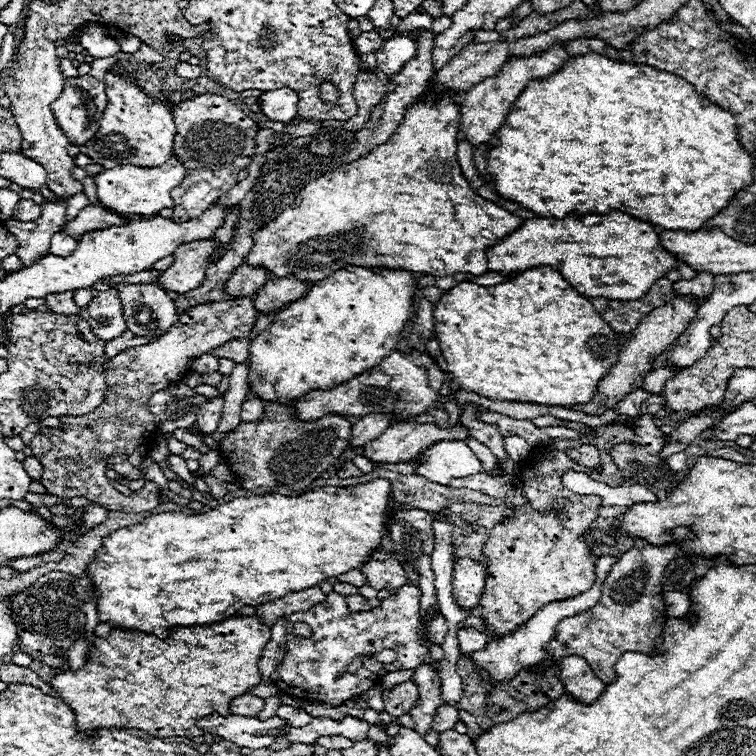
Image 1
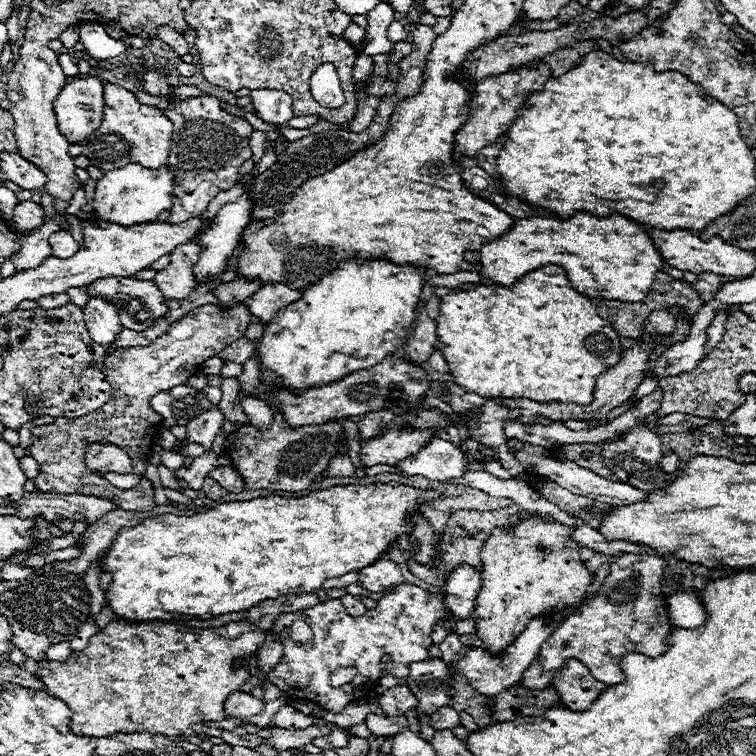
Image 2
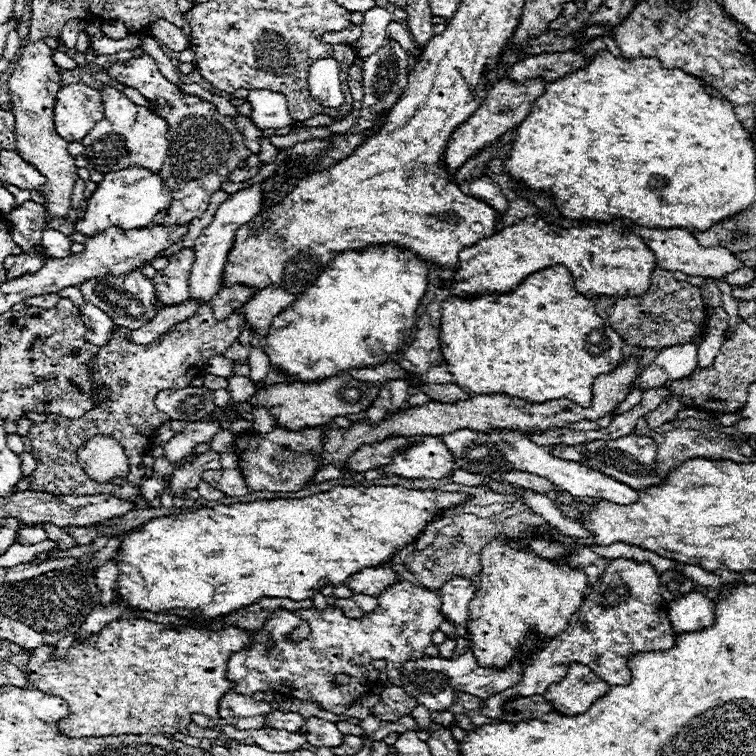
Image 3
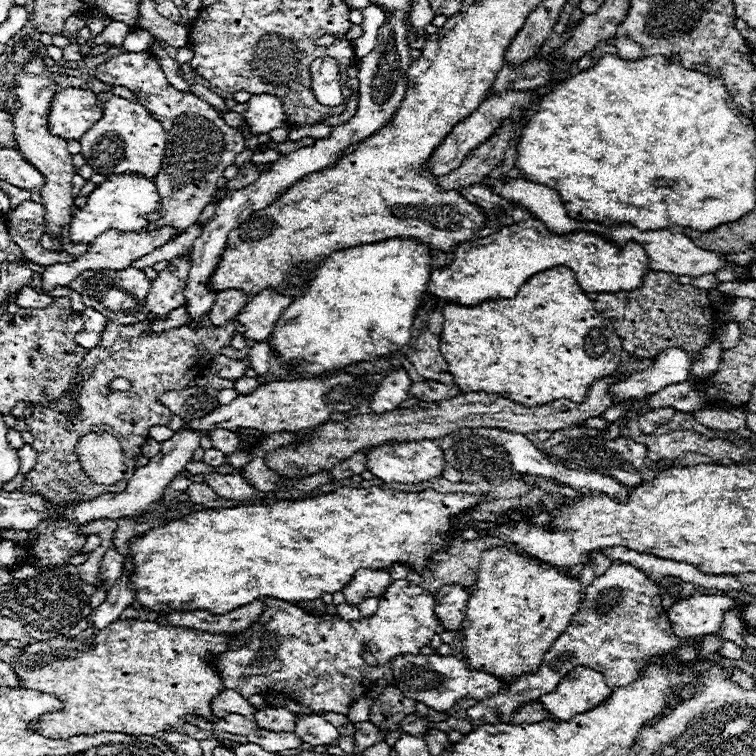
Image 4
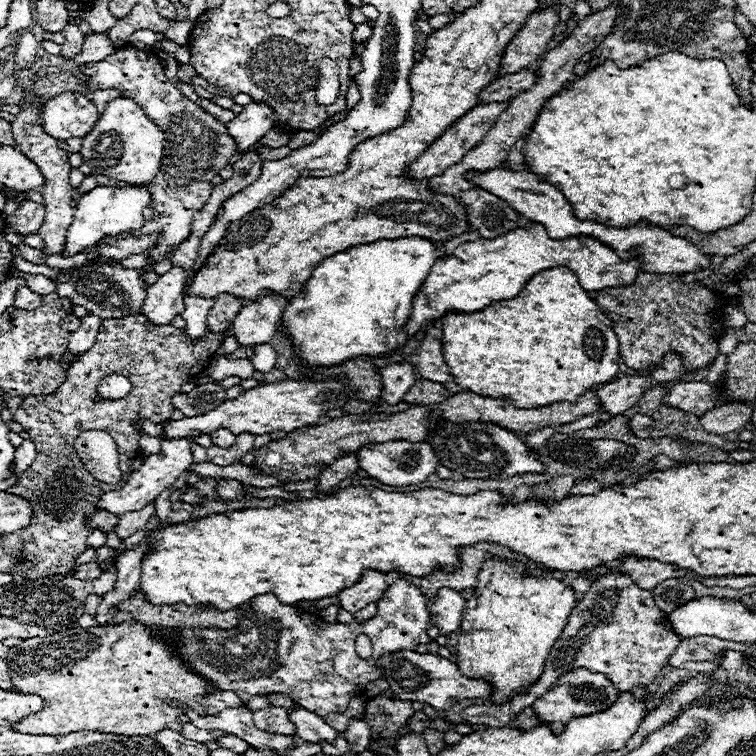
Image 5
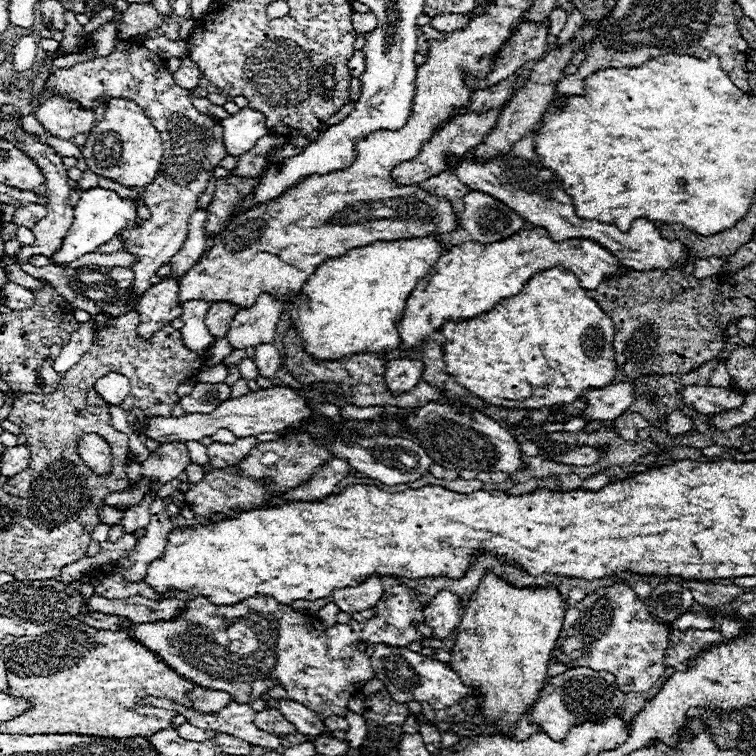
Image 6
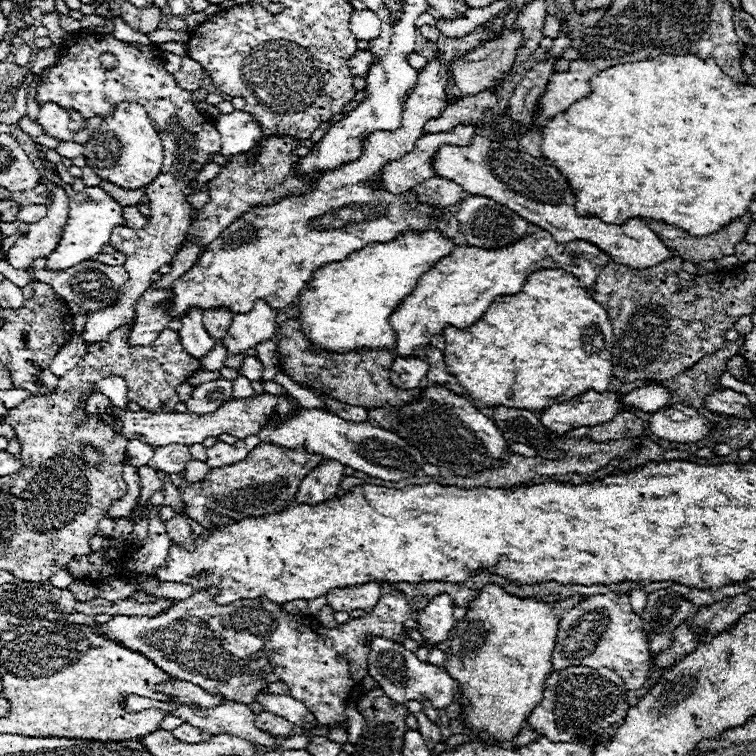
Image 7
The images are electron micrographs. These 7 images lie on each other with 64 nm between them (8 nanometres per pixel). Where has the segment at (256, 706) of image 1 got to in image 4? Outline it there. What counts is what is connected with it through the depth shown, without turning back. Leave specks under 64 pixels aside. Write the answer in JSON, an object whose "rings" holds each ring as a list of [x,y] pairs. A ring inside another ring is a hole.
{"rings":[[[224,690],[212,700],[212,714],[216,718],[224,718],[224,714],[244,714],[252,718],[256,714],[256,708],[238,692],[234,690]]]}

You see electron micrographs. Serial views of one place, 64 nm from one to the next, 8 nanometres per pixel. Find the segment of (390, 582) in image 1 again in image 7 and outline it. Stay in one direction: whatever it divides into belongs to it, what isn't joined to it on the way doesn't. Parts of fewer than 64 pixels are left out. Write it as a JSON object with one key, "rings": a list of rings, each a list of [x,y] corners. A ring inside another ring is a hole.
{"rings":[[[368,582],[364,586],[350,586],[350,588],[340,588],[340,590],[330,590],[326,594],[328,604],[336,612],[350,612],[350,610],[370,610],[376,606],[380,600],[380,584],[378,582]]]}

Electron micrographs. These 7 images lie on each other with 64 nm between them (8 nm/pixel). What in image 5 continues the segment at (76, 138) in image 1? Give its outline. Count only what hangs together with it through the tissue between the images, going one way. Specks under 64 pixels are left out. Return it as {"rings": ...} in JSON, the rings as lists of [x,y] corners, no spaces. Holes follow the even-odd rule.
{"rings":[[[62,92],[44,104],[40,124],[52,138],[68,140],[86,136],[98,118],[100,114],[90,98],[78,92]]]}

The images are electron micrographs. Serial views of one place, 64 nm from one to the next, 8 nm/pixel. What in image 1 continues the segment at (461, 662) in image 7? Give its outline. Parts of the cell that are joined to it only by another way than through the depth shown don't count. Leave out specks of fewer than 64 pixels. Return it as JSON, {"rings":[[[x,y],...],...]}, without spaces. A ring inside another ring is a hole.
{"rings":[[[618,422],[596,426],[592,430],[594,436],[587,435],[578,440],[552,440],[548,446],[536,448],[536,462],[530,458],[520,462],[518,480],[522,482],[522,496],[528,502],[516,506],[512,518],[498,522],[484,546],[488,576],[478,612],[474,612],[474,616],[482,616],[486,620],[490,636],[506,636],[548,602],[574,598],[576,594],[586,592],[596,580],[596,558],[590,554],[584,534],[598,518],[596,510],[602,506],[602,500],[596,496],[570,492],[566,486],[562,486],[562,476],[564,470],[580,470],[588,476],[594,476],[596,482],[622,486],[628,480],[622,476],[618,466],[614,466],[610,448],[620,442],[634,442],[636,436],[632,426]],[[583,444],[594,444],[600,450],[600,460],[603,462],[600,472],[588,470],[566,456],[566,448]]]}

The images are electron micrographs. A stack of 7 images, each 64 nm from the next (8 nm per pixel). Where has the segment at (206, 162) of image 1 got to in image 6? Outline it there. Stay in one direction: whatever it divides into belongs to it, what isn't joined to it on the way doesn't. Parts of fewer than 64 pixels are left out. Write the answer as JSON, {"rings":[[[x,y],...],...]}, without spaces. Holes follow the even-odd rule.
{"rings":[[[118,42],[112,50],[110,56],[104,58],[96,58],[90,62],[80,62],[74,64],[72,68],[62,68],[58,72],[54,72],[54,76],[50,76],[48,86],[58,88],[62,96],[76,100],[80,106],[84,108],[96,108],[98,98],[106,96],[106,98],[128,98],[136,104],[142,106],[142,110],[152,118],[152,124],[156,126],[156,130],[162,134],[162,142],[164,142],[164,158],[162,158],[162,166],[160,166],[160,174],[152,180],[152,184],[144,186],[144,204],[150,208],[150,218],[134,230],[122,230],[120,234],[124,236],[124,248],[126,252],[138,256],[138,262],[132,266],[134,270],[134,296],[142,296],[152,284],[150,284],[150,276],[156,274],[156,270],[170,262],[170,258],[182,248],[186,236],[188,236],[188,220],[192,216],[194,210],[198,210],[198,198],[204,194],[208,180],[212,178],[214,168],[220,166],[220,162],[228,156],[226,146],[224,146],[224,136],[222,136],[222,126],[220,122],[216,122],[214,118],[198,112],[188,96],[188,90],[180,88],[174,80],[172,74],[166,70],[164,60],[148,50],[146,46],[138,46],[134,42]]]}

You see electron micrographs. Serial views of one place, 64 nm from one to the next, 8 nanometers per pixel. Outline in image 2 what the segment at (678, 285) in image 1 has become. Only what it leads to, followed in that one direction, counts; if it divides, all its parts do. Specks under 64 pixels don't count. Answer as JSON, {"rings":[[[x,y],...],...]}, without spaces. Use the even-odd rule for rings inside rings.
{"rings":[[[700,274],[700,276],[696,276],[696,282],[692,282],[692,288],[696,290],[696,294],[698,294],[698,298],[702,300],[702,302],[708,302],[708,300],[712,300],[714,298],[714,294],[716,294],[716,290],[720,288],[720,284],[722,282],[732,281],[732,280],[742,280],[746,278],[746,276],[742,275],[739,277],[724,277],[724,276],[714,276],[714,274]]]}

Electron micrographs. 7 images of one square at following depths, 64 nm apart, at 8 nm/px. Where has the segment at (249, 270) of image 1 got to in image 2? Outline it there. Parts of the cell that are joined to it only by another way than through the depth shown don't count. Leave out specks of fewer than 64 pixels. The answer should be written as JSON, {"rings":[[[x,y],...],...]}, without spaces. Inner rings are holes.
{"rings":[[[238,276],[232,282],[220,284],[216,288],[216,296],[220,298],[220,306],[234,306],[234,304],[240,304],[240,302],[248,300],[252,294],[256,294],[260,290],[260,286],[262,286],[260,278],[248,280],[244,276]]]}

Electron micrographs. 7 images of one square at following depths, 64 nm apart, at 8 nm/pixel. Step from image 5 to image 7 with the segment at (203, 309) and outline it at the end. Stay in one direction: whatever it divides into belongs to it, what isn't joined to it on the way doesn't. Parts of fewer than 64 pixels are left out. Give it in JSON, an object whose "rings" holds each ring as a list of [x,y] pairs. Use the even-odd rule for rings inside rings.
{"rings":[[[192,308],[192,310],[188,310],[180,318],[182,328],[178,330],[178,334],[180,334],[182,346],[194,358],[206,356],[214,348],[214,344],[216,344],[216,340],[206,332],[202,316],[204,316],[204,310],[202,308]]]}

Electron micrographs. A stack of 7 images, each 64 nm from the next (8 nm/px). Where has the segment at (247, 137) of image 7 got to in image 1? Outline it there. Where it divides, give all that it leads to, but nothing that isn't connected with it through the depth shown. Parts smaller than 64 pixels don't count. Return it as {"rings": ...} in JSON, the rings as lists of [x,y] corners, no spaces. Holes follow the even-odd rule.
{"rings":[[[280,88],[280,90],[270,90],[260,96],[262,102],[262,112],[266,118],[276,120],[276,122],[290,122],[296,118],[296,108],[298,108],[298,92]]]}

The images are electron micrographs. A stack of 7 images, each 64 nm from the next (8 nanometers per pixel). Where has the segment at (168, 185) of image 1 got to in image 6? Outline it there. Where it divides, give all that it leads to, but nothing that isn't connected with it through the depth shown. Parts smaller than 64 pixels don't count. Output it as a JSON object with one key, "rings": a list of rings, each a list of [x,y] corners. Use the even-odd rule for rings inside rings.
{"rings":[[[98,186],[80,192],[80,202],[74,206],[74,224],[66,232],[62,248],[52,256],[52,262],[58,262],[58,264],[72,262],[78,256],[94,252],[98,246],[112,240],[120,230],[136,228],[138,202],[140,202],[140,198],[136,198],[136,200],[120,198],[114,190],[104,190]]]}

